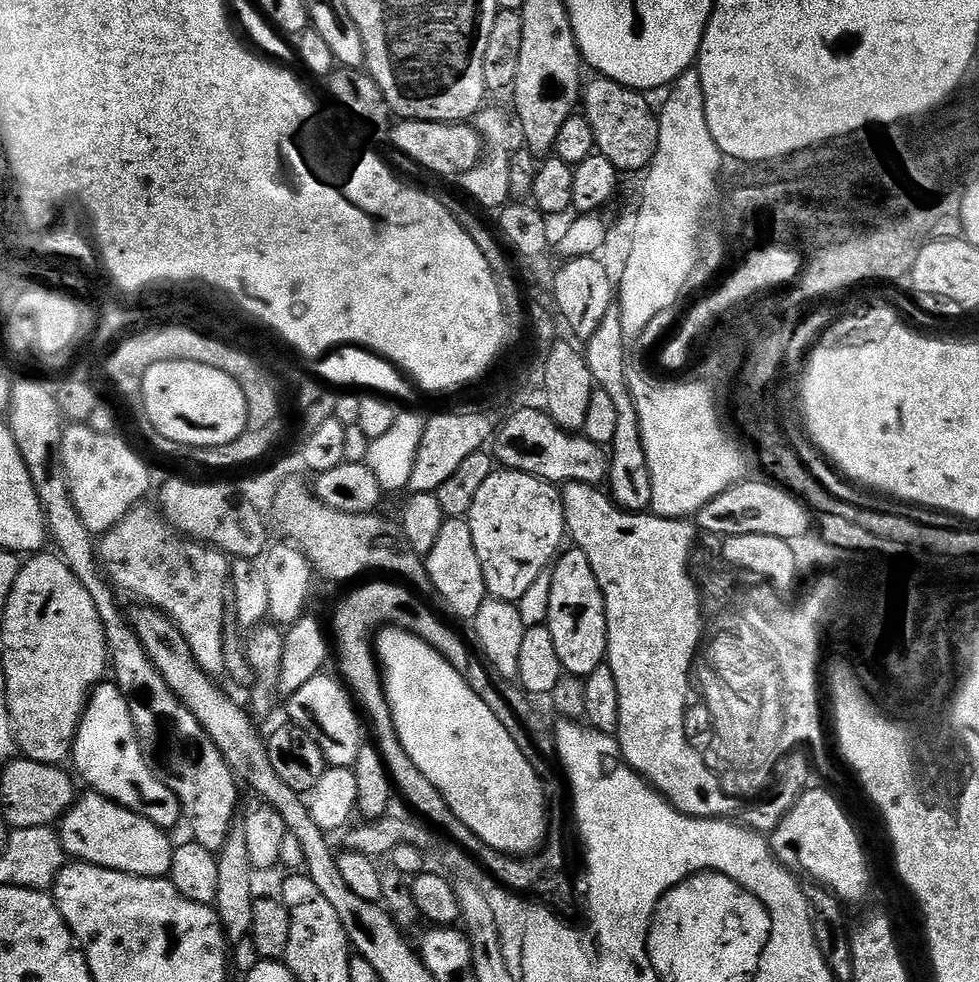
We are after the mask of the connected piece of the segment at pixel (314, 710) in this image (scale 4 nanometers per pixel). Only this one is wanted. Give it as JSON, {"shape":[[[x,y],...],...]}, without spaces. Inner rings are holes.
{"shape":[[[321,674],[310,678],[306,686],[294,690],[294,694],[287,697],[288,716],[292,719],[289,721],[310,734],[310,738],[314,738],[318,750],[322,750],[325,765],[352,769],[358,762],[358,750],[362,743],[360,720],[356,717],[358,708],[349,689],[335,675],[328,675]]]}

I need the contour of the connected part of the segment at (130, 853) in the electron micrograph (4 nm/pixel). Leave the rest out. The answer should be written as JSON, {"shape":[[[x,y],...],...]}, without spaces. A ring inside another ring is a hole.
{"shape":[[[89,791],[87,795],[81,795],[58,821],[60,844],[65,853],[77,861],[131,876],[145,876],[155,880],[167,877],[174,847],[174,840],[168,837],[171,835],[165,829],[154,826],[154,822],[96,792]]]}

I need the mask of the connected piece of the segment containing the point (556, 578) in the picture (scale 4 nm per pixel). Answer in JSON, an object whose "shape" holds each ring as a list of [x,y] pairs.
{"shape":[[[572,546],[569,549],[555,561],[552,568],[553,585],[547,625],[550,634],[554,634],[554,647],[558,650],[565,673],[583,678],[605,663],[608,655],[608,623],[604,595],[598,586],[598,578],[594,578],[594,570],[590,570],[590,558],[586,558],[580,548]]]}

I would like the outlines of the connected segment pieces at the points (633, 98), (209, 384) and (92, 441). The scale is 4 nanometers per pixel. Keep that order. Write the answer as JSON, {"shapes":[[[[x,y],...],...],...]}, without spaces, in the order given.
{"shapes":[[[[596,76],[583,85],[582,114],[594,130],[596,152],[605,156],[617,173],[643,173],[656,157],[658,150],[658,116],[655,111],[648,109],[649,97],[633,88],[622,86],[618,82]]],[[[158,362],[143,369],[140,380],[140,400],[144,403],[147,423],[170,442],[195,448],[226,446],[248,431],[248,407],[242,386],[230,374],[214,370],[214,366],[202,366],[202,362]]],[[[69,423],[60,443],[60,467],[68,484],[78,518],[93,534],[109,532],[130,509],[137,507],[152,484],[148,464],[113,433],[98,433],[85,423]]]]}

